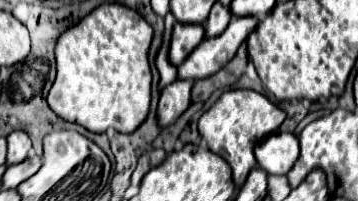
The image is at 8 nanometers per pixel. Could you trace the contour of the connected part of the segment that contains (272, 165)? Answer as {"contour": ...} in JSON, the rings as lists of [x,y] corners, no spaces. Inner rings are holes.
{"contour":[[[275,132],[255,146],[257,164],[269,174],[287,174],[299,158],[299,140],[291,132]]]}

